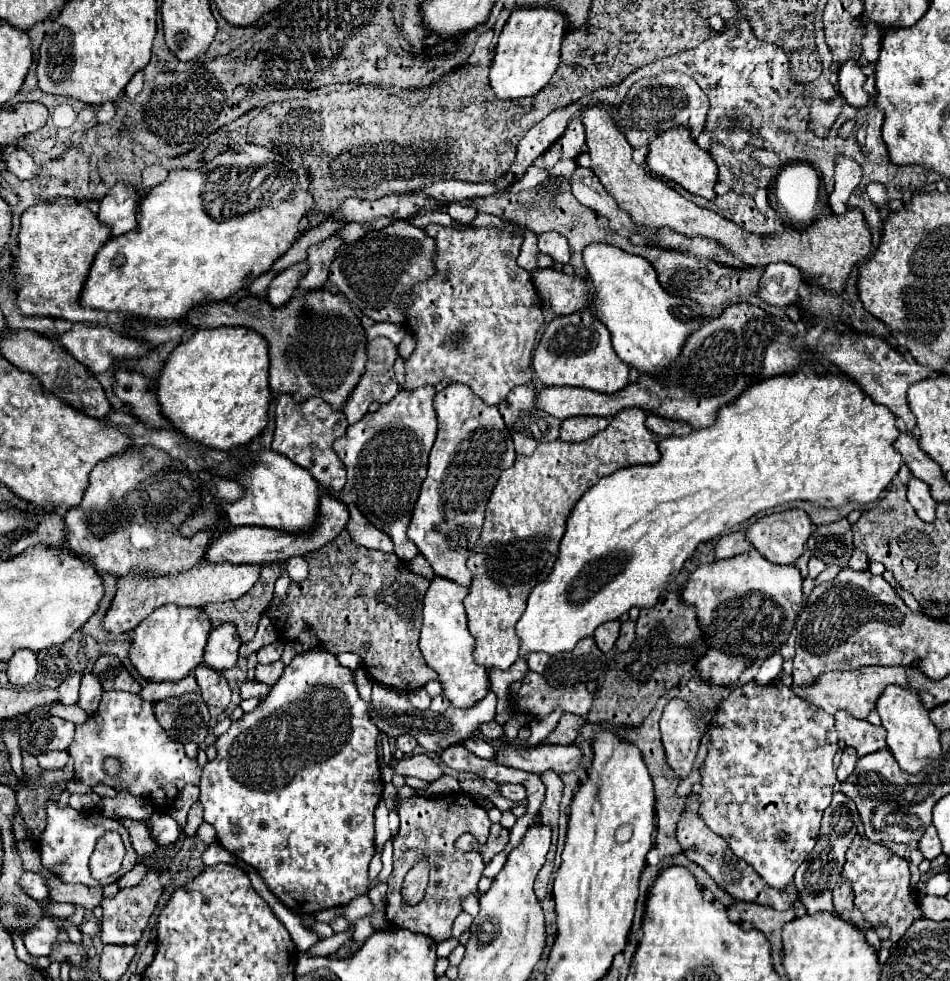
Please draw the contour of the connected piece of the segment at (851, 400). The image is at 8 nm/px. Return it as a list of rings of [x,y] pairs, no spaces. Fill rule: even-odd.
[[[801,368],[801,372],[795,372],[793,376],[777,376],[777,380],[765,380],[765,384],[753,384],[753,388],[749,388],[749,392],[745,392],[745,396],[741,396],[741,400],[737,400],[737,404],[733,404],[733,408],[723,408],[721,410],[721,416],[717,418],[717,424],[713,424],[709,428],[693,430],[689,436],[683,436],[683,438],[675,438],[675,436],[663,438],[659,442],[661,460],[657,464],[641,464],[641,466],[621,468],[621,470],[613,472],[611,476],[601,478],[575,504],[575,508],[573,508],[573,512],[567,520],[567,532],[561,540],[561,548],[559,548],[555,568],[543,582],[539,582],[531,590],[531,594],[527,598],[527,610],[523,612],[523,616],[519,618],[519,622],[515,626],[521,656],[533,654],[533,652],[545,652],[549,656],[559,654],[559,652],[571,652],[577,646],[579,640],[583,640],[587,636],[593,636],[593,632],[599,624],[609,622],[609,620],[617,620],[621,614],[629,612],[633,606],[639,606],[639,608],[653,606],[657,602],[657,598],[661,596],[661,592],[667,588],[667,584],[679,574],[685,560],[695,552],[699,542],[713,540],[713,538],[733,530],[735,526],[749,520],[757,512],[769,510],[769,508],[775,508],[779,504],[793,502],[793,500],[809,500],[809,502],[815,502],[823,508],[839,508],[839,506],[845,506],[849,502],[855,502],[855,504],[875,502],[881,496],[881,492],[889,486],[891,478],[897,474],[897,470],[901,466],[901,454],[897,454],[895,448],[893,448],[893,440],[897,436],[899,436],[899,430],[895,426],[893,412],[885,406],[875,404],[847,376],[837,376],[833,372],[829,372],[829,376],[813,376],[813,372],[805,372],[805,368]]]

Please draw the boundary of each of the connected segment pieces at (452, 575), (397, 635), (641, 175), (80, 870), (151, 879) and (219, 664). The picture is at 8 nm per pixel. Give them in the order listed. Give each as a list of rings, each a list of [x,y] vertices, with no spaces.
[[[451,384],[439,390],[435,396],[435,412],[439,432],[407,536],[437,576],[469,586],[471,572],[467,568],[467,558],[481,536],[485,506],[499,474],[515,464],[517,454],[497,406],[487,406],[463,384]]]
[[[347,530],[319,550],[307,552],[305,560],[309,562],[309,578],[301,584],[291,582],[283,606],[273,614],[267,612],[281,638],[295,640],[309,628],[331,654],[359,654],[375,682],[405,694],[439,678],[419,652],[421,604],[429,580],[409,572],[395,554],[353,544]]]
[[[605,106],[587,108],[581,116],[585,124],[587,152],[591,156],[593,172],[599,176],[605,190],[617,200],[619,208],[629,212],[633,222],[643,226],[641,236],[647,238],[651,244],[653,232],[661,226],[669,226],[671,230],[687,236],[705,236],[717,240],[731,254],[737,254],[737,258],[747,266],[763,268],[771,262],[789,262],[801,270],[805,282],[809,282],[811,286],[823,286],[825,290],[837,294],[843,294],[853,266],[863,260],[871,250],[871,230],[859,208],[851,208],[841,216],[821,216],[813,226],[803,230],[785,228],[781,236],[761,236],[745,232],[741,226],[729,222],[721,214],[699,208],[693,202],[685,200],[679,192],[671,190],[659,178],[645,174],[645,170],[633,162],[633,148],[629,146],[625,136],[621,136]]]
[[[49,802],[47,804],[47,828],[39,840],[39,852],[41,852],[41,862],[43,866],[47,866],[49,870],[55,870],[63,882],[73,882],[73,884],[85,884],[89,888],[95,888],[95,886],[103,886],[103,882],[95,880],[89,872],[89,856],[93,854],[99,838],[105,834],[105,832],[117,832],[121,834],[123,838],[123,844],[125,844],[125,858],[123,858],[123,864],[119,868],[119,872],[115,872],[113,876],[107,878],[107,882],[117,882],[123,874],[127,874],[135,864],[137,864],[137,856],[129,844],[129,834],[123,826],[119,826],[115,820],[111,818],[105,818],[101,816],[99,812],[91,810],[91,812],[83,812],[83,810],[73,810],[69,806],[65,808],[59,808],[55,802]]]
[[[151,868],[149,874],[141,880],[135,888],[121,888],[115,898],[107,898],[101,902],[103,908],[103,920],[101,920],[101,942],[103,944],[137,944],[141,938],[149,916],[155,910],[155,904],[163,892],[165,886],[171,884],[171,876],[163,870]]]
[[[221,624],[211,630],[209,642],[205,646],[205,666],[215,672],[223,672],[235,666],[237,650],[241,646],[241,638],[235,632],[233,624]]]

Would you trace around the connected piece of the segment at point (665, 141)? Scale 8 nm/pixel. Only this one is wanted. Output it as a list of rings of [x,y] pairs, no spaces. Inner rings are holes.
[[[673,128],[673,132],[665,132],[665,134],[657,136],[657,140],[653,140],[649,144],[649,154],[647,154],[645,162],[653,174],[677,182],[687,192],[691,192],[695,196],[703,196],[707,200],[715,198],[713,188],[717,184],[717,164],[713,162],[709,152],[701,150],[695,144],[695,140],[689,136],[689,132],[685,132],[685,128]]]

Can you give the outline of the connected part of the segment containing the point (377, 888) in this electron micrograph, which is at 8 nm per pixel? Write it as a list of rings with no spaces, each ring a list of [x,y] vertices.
[[[387,882],[375,884],[375,886],[369,890],[369,898],[371,898],[375,910],[385,910],[385,894],[387,894]]]

